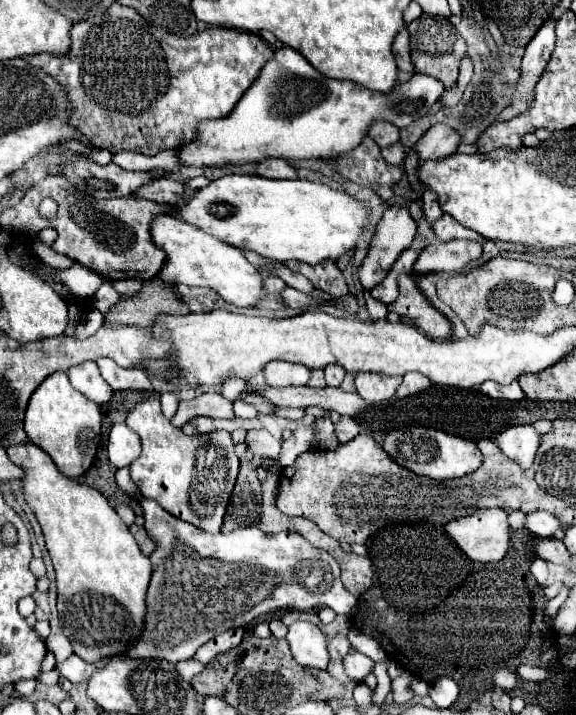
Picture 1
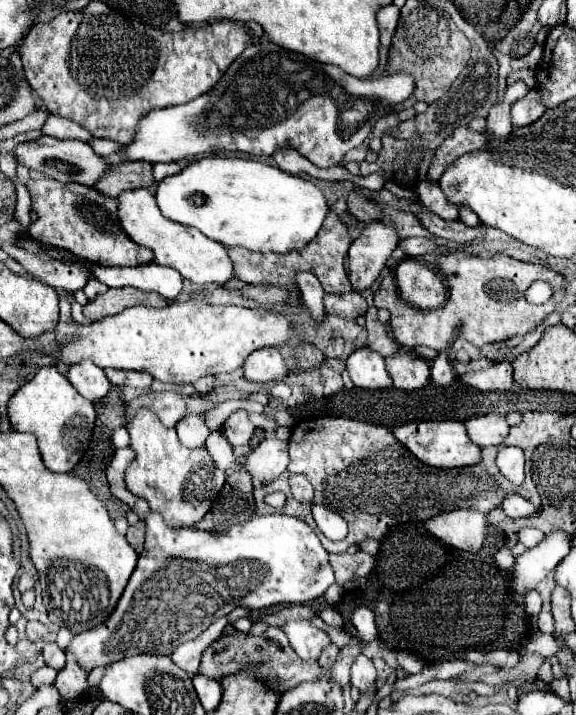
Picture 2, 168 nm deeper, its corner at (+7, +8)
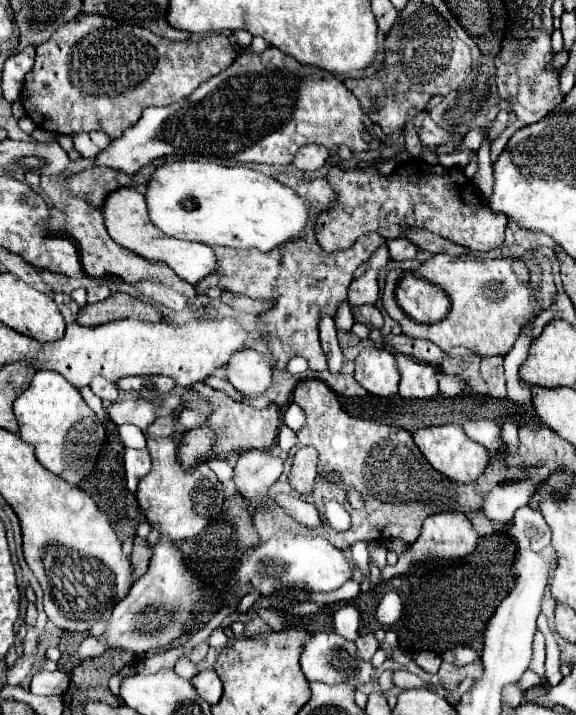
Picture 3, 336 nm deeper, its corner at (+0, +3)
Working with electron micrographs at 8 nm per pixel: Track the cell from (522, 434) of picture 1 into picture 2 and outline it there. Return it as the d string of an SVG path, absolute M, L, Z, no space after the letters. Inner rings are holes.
M490 413L490 415L468 419L466 429L476 445L486 447L486 445L500 445L510 433L510 423L506 421L506 415Z

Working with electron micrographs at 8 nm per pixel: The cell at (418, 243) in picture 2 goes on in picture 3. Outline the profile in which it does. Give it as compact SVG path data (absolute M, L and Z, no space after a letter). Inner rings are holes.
M407 238L387 240L387 248L389 248L391 260L411 260L417 254L417 246L413 242L409 242Z

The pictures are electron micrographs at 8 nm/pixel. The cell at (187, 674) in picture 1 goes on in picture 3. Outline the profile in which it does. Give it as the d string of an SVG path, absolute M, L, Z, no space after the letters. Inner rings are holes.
M181 658L181 660L175 664L175 674L181 676L181 678L185 678L185 680L189 680L193 674L197 674L197 668L195 668L195 664L193 664L191 660Z

